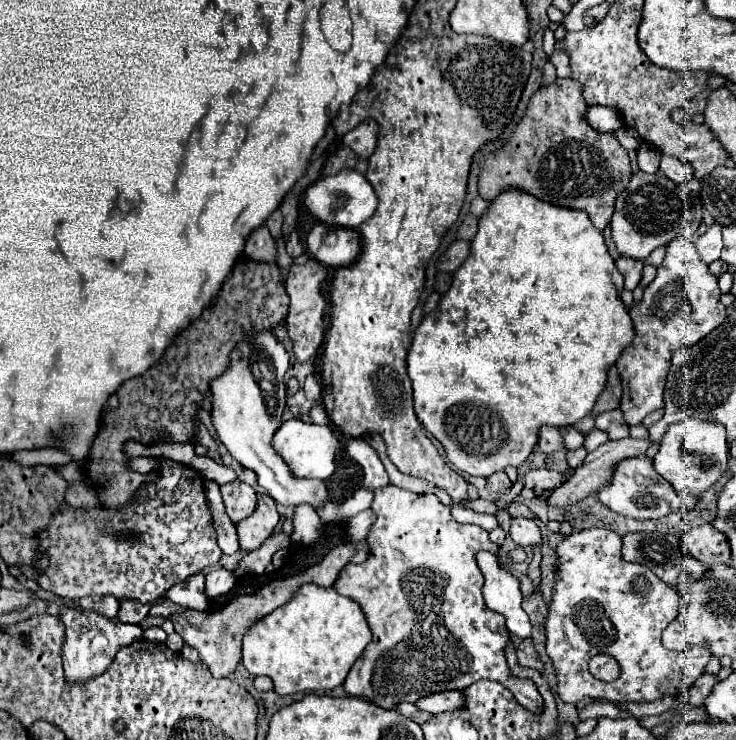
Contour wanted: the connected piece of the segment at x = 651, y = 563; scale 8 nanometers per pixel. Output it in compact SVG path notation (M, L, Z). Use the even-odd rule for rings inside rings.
M627 533L623 537L623 557L647 565L671 587L679 585L681 573L691 575L691 579L701 579L701 575L705 575L705 567L697 563L697 559L681 555L681 541L675 535Z

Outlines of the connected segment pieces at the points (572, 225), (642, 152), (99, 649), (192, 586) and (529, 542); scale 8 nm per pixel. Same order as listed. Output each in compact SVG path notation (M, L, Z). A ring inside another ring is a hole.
M517 189L505 191L491 203L489 211L479 219L479 231L471 241L471 255L457 269L449 290L443 293L445 297L439 303L439 309L429 313L417 327L413 335L413 345L407 353L407 373L413 381L415 413L421 419L423 427L443 445L445 455L455 467L455 471L477 477L489 477L497 471L505 471L505 467L519 469L527 463L529 455L533 453L539 439L539 429L543 425L561 427L565 423L565 427L569 427L593 413L597 397L605 389L609 369L617 363L621 351L629 347L635 335L627 307L621 301L623 281L623 275L617 271L615 261L607 251L603 235L593 227L585 211L547 205L535 199L533 195L527 195Z
M641 143L641 147L637 149L637 161L639 161L641 171L657 173L659 171L659 159L661 159L661 153L655 147L649 147L649 143Z
M79 607L65 609L59 619L67 627L65 645L63 645L63 667L65 667L65 679L69 685L87 683L89 679L97 677L99 671L105 671L109 667L115 653L121 647L137 641L141 633L139 625L125 625L125 623L119 623L117 619L107 619L99 613L83 611Z
M195 573L183 583L173 585L165 597L185 609L195 609L195 611L205 611L209 601L205 597L205 573Z
M517 517L511 521L511 537L521 547L535 547L535 545L541 545L543 541L541 529L537 527L537 523L525 517Z

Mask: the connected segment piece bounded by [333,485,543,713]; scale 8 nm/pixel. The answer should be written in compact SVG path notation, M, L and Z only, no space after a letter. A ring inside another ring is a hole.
M385 485L385 487L379 487L375 489L375 497L373 497L373 505L371 505L371 511L375 513L375 523L371 525L369 529L369 535L367 535L367 541L369 541L369 555L363 563L349 563L343 567L343 571L339 573L337 581L335 581L335 591L339 595L347 595L351 597L353 601L361 603L361 609L369 621L369 627L371 627L371 633L373 633L373 641L365 647L363 655L355 661L355 665L351 667L343 687L345 687L345 693L351 695L351 697L359 697L359 699L365 699L369 703L375 703L377 707L381 709L397 709L397 705L401 701L409 701L409 703L417 703L417 699L425 697L425 695L431 695L431 693L441 693L441 691L449 691L449 689L465 689L469 685L473 685L475 681L481 681L481 679L489 679L489 681L499 681L501 685L505 685L507 689L514 691L514 697L517 702L529 709L529 711L542 711L543 699L538 692L535 684L530 679L518 679L509 675L509 667L505 663L505 647L511 643L511 635L507 631L507 625L505 625L505 617L493 609L489 609L485 605L485 599L483 599L483 583L485 583L485 577L477 565L477 553L479 551L489 551L493 553L495 557L499 557L499 545L491 543L489 535L485 529L477 527L477 525L463 525L463 523L457 523L453 517L451 517L451 511L449 507L445 507L435 495L419 495L419 493L411 493L411 491L405 491L401 487L395 487L395 485Z

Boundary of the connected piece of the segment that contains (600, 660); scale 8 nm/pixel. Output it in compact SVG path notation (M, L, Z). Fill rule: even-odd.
M597 655L589 663L591 673L603 681L615 681L619 677L619 663L611 655Z

